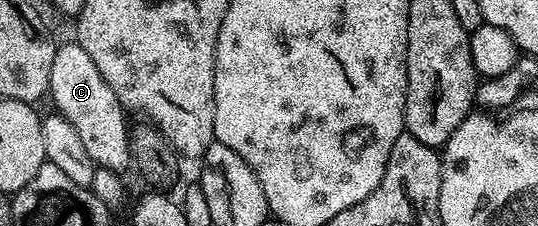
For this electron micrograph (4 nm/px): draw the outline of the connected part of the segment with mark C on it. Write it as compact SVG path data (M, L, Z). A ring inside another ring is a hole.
M75 42L61 43L54 54L54 66L50 70L48 83L50 100L56 103L55 111L78 130L78 138L86 145L90 158L102 168L119 174L129 170L132 161L131 146L129 144L130 123L124 107L118 102L114 90L98 74L98 66L94 66L90 54L82 50L82 46Z

